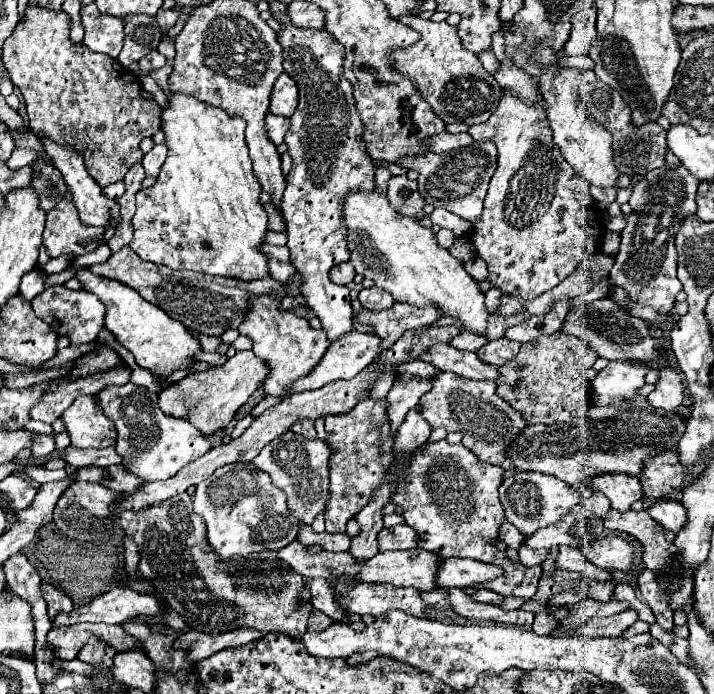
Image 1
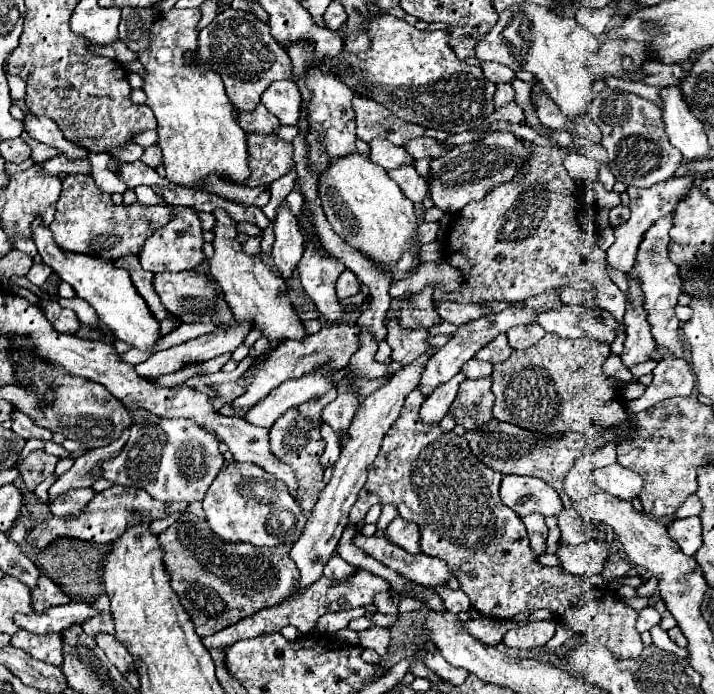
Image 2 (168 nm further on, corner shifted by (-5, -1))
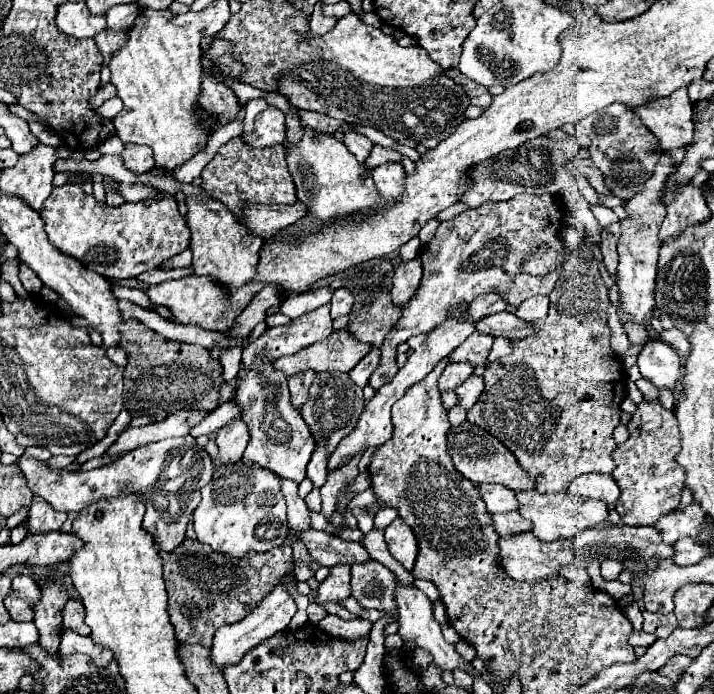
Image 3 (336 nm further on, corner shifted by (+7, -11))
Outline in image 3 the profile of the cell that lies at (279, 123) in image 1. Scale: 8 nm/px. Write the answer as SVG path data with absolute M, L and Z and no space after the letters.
M202 75L200 105L210 115L214 115L220 121L220 125L226 125L228 121L236 119L236 115L240 111L240 103L238 103L238 97L234 95L234 91L208 75Z

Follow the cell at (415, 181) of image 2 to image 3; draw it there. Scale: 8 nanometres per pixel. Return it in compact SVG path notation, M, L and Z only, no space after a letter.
M384 163L370 171L378 193L384 201L396 201L404 191L404 167L402 163Z

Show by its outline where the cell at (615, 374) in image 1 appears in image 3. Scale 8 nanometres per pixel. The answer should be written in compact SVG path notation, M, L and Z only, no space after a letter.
M668 151L660 155L660 163L656 171L650 175L648 183L644 183L644 191L634 195L624 205L626 219L620 221L622 233L618 241L618 287L620 287L620 311L628 313L636 323L648 323L654 309L654 283L656 283L656 265L658 265L658 251L662 241L658 239L658 227L666 215L664 205L660 203L660 191L664 191L664 179L672 175L676 161L670 157Z

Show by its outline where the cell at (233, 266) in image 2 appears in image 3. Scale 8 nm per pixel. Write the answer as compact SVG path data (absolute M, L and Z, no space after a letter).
M180 185L182 193L186 195L186 223L190 229L190 249L192 249L192 269L196 275L208 275L224 287L242 287L256 275L258 253L264 243L262 237L248 231L236 223L234 215L224 207L224 203L208 197L202 187L196 185Z

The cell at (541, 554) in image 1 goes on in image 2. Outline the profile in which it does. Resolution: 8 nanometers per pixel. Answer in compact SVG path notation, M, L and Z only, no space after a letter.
M532 513L532 515L522 517L522 521L528 529L528 539L530 539L532 551L536 555L544 555L546 553L546 535L548 535L548 527L546 527L544 517L540 513Z

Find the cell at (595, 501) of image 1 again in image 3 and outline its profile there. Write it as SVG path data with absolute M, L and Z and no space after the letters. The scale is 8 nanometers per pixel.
M600 233L584 237L584 251L590 255L588 261L580 261L578 255L572 255L572 259L562 267L560 279L550 293L548 315L532 321L532 327L536 327L540 335L512 339L512 353L486 365L482 375L484 391L474 407L468 409L468 421L484 427L516 455L516 461L522 471L532 477L538 493L564 493L568 483L580 473L612 473L616 467L612 459L612 451L616 449L612 431L620 423L620 403L626 397L628 373L624 375L622 361L610 347L606 311L608 287L602 281L592 251L594 245L600 245Z

